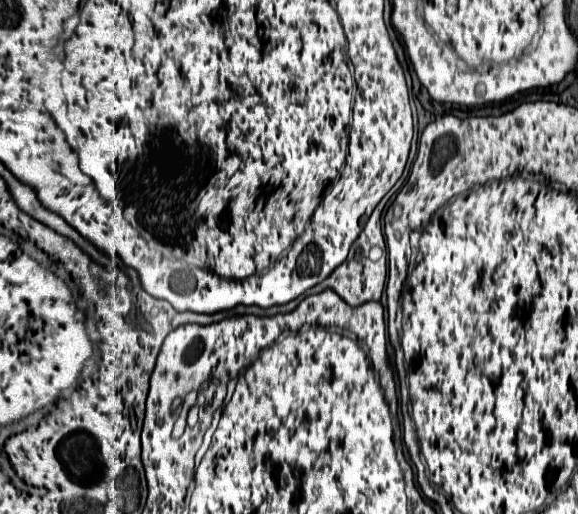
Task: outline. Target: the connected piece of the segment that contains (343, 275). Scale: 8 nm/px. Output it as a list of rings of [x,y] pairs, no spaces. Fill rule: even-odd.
[[[406,68],[405,74],[407,85],[410,87],[410,100],[412,100],[410,104],[414,123],[414,136],[411,143],[408,161],[401,178],[384,196],[384,198],[382,198],[382,200],[372,212],[370,220],[366,222],[366,226],[364,226],[364,230],[362,230],[362,234],[360,234],[354,244],[352,244],[346,260],[334,270],[334,274],[330,274],[330,278],[326,278],[326,280],[320,285],[314,286],[314,288],[309,289],[297,299],[292,300],[292,302],[288,302],[288,304],[282,304],[282,306],[272,306],[272,308],[260,308],[260,306],[244,306],[244,310],[238,310],[238,306],[236,306],[236,308],[232,310],[234,314],[256,314],[256,316],[272,316],[272,314],[278,314],[278,312],[292,312],[292,310],[294,310],[294,308],[296,308],[307,295],[318,294],[322,292],[322,290],[326,290],[326,288],[332,288],[332,290],[334,290],[334,292],[336,292],[336,294],[338,294],[342,300],[346,300],[350,306],[358,306],[358,304],[364,304],[364,302],[368,302],[368,300],[380,300],[380,296],[382,296],[382,290],[385,290],[388,268],[386,242],[383,236],[380,217],[390,198],[395,193],[397,193],[406,183],[414,160],[416,159],[418,150],[418,116],[417,108],[415,102],[413,101],[414,95],[412,94],[412,80],[410,79],[410,72],[408,68]],[[374,246],[380,246],[380,248],[384,251],[384,255],[380,258],[380,260],[376,260],[376,262],[372,262],[372,260],[370,260],[370,256],[368,256],[368,254],[370,254],[370,248],[374,248]]]

